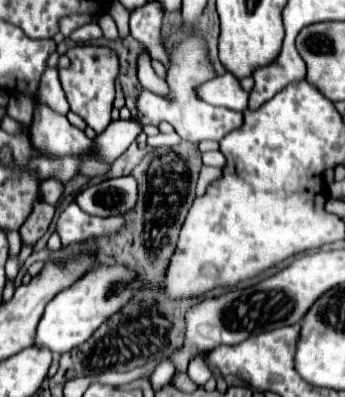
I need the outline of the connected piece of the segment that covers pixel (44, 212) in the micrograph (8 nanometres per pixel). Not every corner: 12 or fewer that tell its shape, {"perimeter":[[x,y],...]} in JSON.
{"perimeter":[[35,202],[19,229],[22,245],[34,245],[49,228],[55,206]]}

